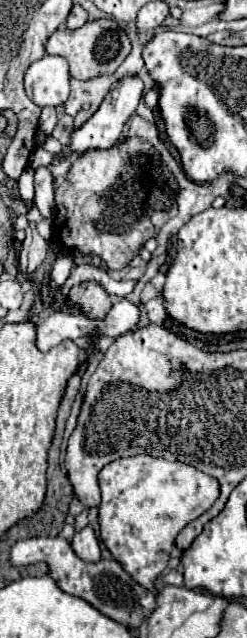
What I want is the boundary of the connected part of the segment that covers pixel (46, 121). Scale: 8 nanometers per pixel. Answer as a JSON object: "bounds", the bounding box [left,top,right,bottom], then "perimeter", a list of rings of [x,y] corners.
{"bounds":[39,107,57,133],"perimeter":[[[45,107],[43,109],[43,115],[39,119],[39,127],[45,131],[45,133],[51,133],[53,127],[57,123],[57,115],[55,115],[55,107]]]}

